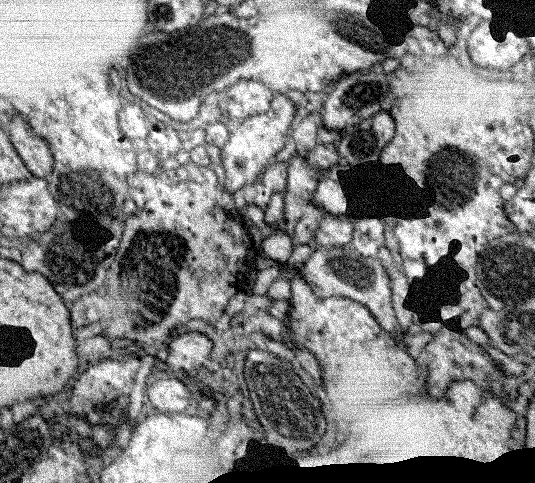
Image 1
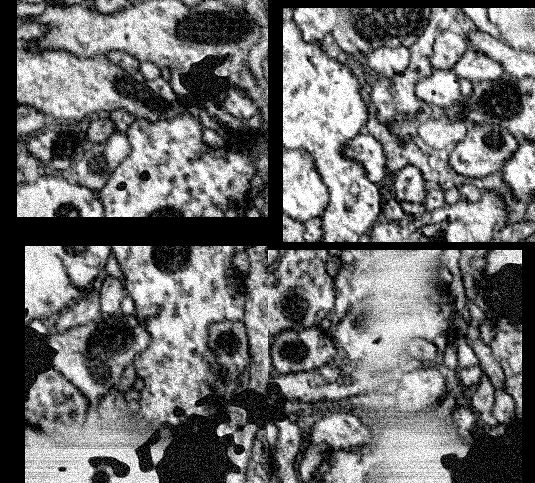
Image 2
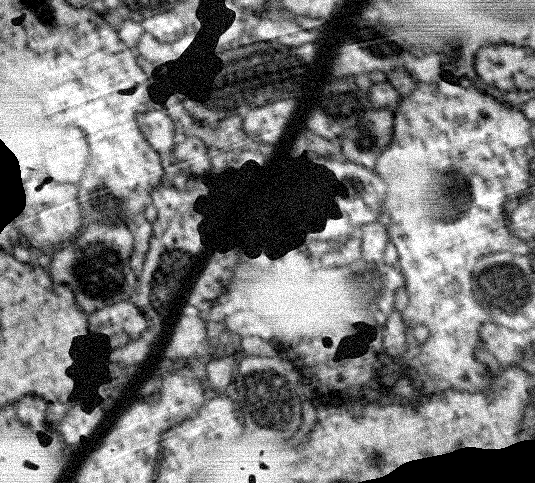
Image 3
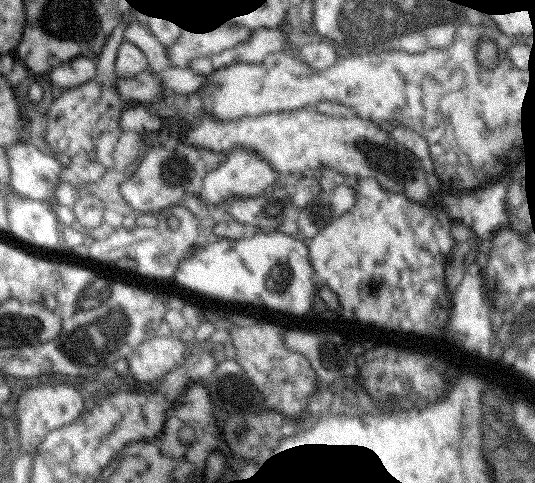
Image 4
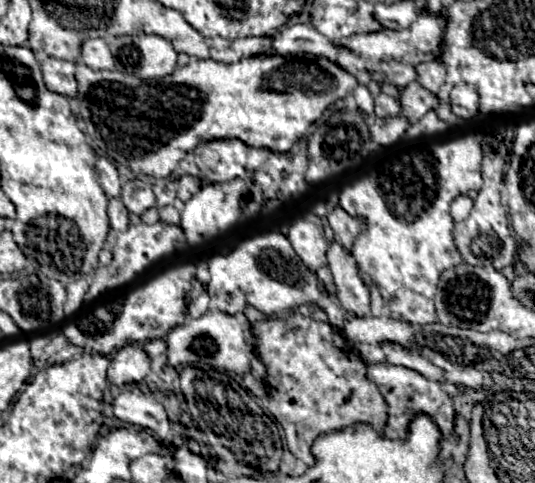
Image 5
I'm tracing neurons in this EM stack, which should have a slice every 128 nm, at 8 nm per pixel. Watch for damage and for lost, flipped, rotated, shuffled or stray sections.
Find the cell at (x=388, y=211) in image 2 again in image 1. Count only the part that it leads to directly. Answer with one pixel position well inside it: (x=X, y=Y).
(x=147, y=162)

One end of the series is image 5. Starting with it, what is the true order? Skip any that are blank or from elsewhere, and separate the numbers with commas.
5, 1, 3, 2, 4

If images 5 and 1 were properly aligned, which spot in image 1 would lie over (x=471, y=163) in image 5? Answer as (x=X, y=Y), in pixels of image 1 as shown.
(x=522, y=149)

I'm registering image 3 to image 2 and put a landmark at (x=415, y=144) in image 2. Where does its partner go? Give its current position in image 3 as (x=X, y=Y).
(x=187, y=110)

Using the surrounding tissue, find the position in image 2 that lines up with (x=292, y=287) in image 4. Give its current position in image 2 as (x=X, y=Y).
(x=80, y=258)

